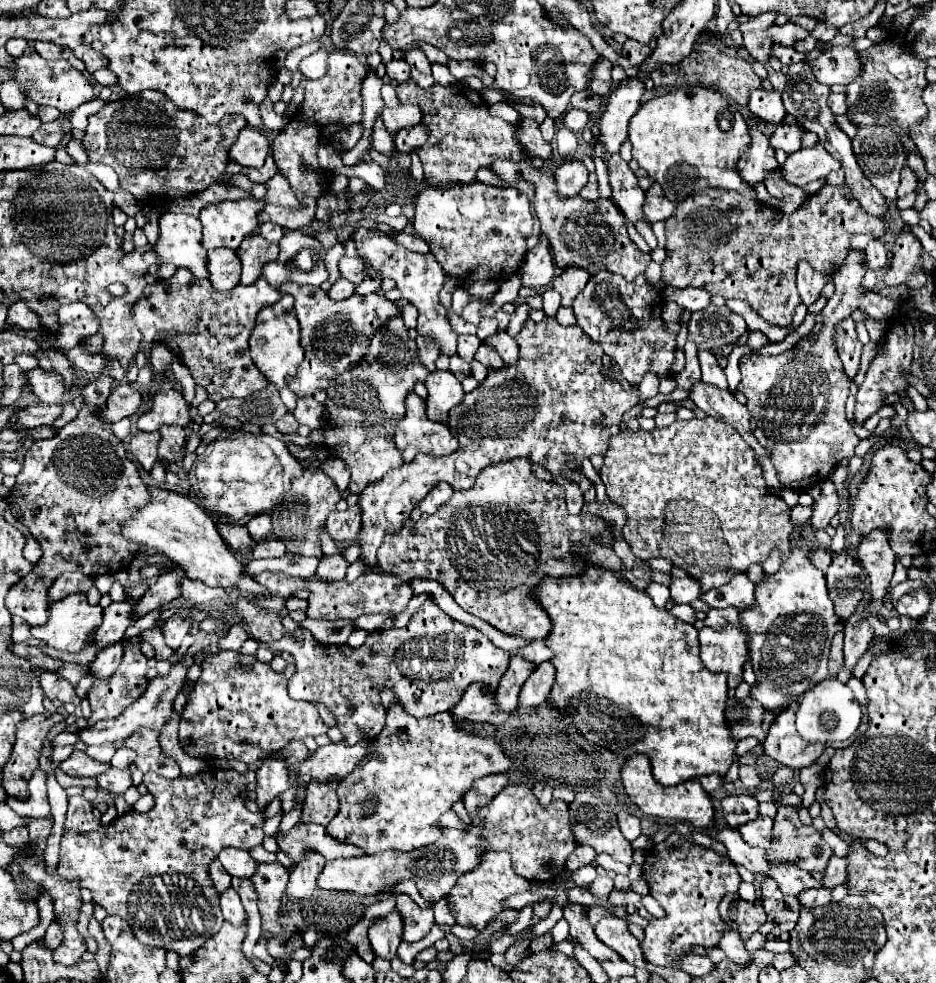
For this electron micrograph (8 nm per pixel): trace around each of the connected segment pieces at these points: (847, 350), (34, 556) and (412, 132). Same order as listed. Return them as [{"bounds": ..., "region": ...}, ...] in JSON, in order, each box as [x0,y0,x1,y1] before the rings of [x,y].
[{"bounds":[834,318,862,378],"region":[[[844,318],[836,328],[834,328],[834,344],[840,354],[840,360],[844,364],[846,376],[854,378],[858,368],[860,368],[860,352],[862,344],[856,336],[856,326],[852,318]]]},{"bounds":[15,522,42,564],"region":[[[17,522],[15,525],[21,531],[24,531],[24,535],[26,537],[26,546],[24,547],[24,550],[23,550],[24,557],[30,562],[32,562],[33,564],[38,563],[38,561],[42,557],[42,550],[41,550],[40,544],[27,531],[27,527],[22,525],[20,522]]]},{"bounds":[398,124,426,150],"region":[[[420,124],[414,126],[414,128],[404,128],[404,130],[400,130],[400,134],[398,134],[398,150],[416,148],[416,146],[420,146],[422,142],[426,142],[424,138],[426,138],[426,132],[424,132],[424,128],[422,128]]]}]

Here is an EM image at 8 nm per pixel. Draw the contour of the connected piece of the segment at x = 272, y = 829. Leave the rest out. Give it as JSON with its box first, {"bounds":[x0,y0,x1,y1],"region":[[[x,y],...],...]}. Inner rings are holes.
{"bounds":[263,810,284,836],"region":[[[280,810],[270,819],[266,819],[263,825],[263,831],[266,835],[273,836],[277,832],[280,820],[282,819],[282,816],[284,816],[284,814],[284,811]]]}

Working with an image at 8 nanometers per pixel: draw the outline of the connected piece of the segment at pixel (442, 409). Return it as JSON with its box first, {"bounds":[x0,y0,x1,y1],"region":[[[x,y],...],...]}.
{"bounds":[426,370,464,422],"region":[[[434,370],[426,380],[428,400],[426,414],[434,422],[448,422],[448,414],[454,406],[458,406],[464,398],[464,390],[460,380],[450,370]]]}

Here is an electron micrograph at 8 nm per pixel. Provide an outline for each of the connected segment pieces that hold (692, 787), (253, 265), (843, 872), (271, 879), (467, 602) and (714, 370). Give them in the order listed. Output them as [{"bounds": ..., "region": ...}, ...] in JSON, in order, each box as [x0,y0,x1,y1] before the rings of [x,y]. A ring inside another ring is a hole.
[{"bounds":[622,754,714,830],"region":[[[632,754],[626,764],[622,766],[622,784],[630,800],[644,812],[662,820],[684,820],[698,830],[706,830],[714,826],[714,808],[708,794],[702,790],[698,780],[686,780],[678,786],[662,786],[652,778],[650,760],[646,754]]]},{"bounds":[238,234,278,284],"region":[[[252,234],[244,238],[242,246],[238,248],[238,258],[242,262],[240,284],[254,284],[262,276],[262,266],[278,258],[278,244],[272,244],[262,236]]]},{"bounds":[822,856,848,888],"region":[[[832,856],[830,862],[828,862],[828,868],[824,870],[824,880],[822,884],[826,888],[836,888],[838,884],[846,882],[848,878],[848,858],[838,858],[838,856]]]},{"bounds":[250,862,290,940],"region":[[[272,862],[272,864],[258,864],[256,872],[250,878],[258,896],[262,930],[268,932],[268,940],[282,936],[278,910],[280,910],[280,900],[282,900],[288,876],[290,876],[288,868],[284,868],[280,862]]]},{"bounds":[378,460,624,640],"region":[[[512,460],[482,470],[474,488],[454,492],[454,496],[436,514],[424,514],[420,520],[408,518],[402,530],[386,534],[386,542],[378,548],[378,566],[382,572],[396,574],[402,582],[412,582],[414,578],[436,580],[452,594],[458,606],[486,620],[500,632],[526,640],[544,640],[546,634],[550,634],[550,616],[542,610],[542,606],[538,606],[538,602],[534,602],[534,586],[540,578],[548,578],[546,574],[554,574],[558,578],[566,578],[568,574],[578,576],[584,574],[586,566],[602,566],[616,572],[624,570],[624,562],[612,550],[614,538],[610,524],[602,518],[592,514],[572,516],[566,510],[562,486],[538,480],[526,460]],[[540,566],[546,574],[532,572]],[[558,570],[562,570],[564,576],[558,574]],[[522,578],[534,584],[528,594],[528,582],[520,584]]]},{"bounds":[698,348,727,389],"region":[[[698,348],[698,358],[701,368],[701,379],[720,389],[727,389],[727,379],[724,371],[719,367],[717,360],[709,350]]]}]

